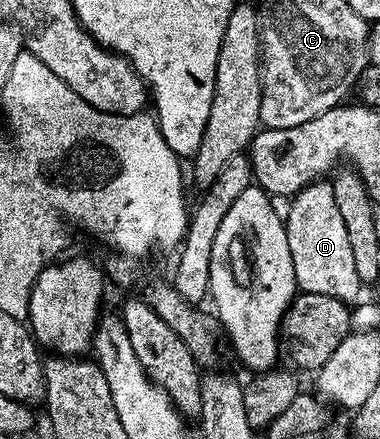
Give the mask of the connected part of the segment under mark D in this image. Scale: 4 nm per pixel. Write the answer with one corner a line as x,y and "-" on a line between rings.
313,182
291,197
292,205
284,220
286,238
290,242
290,258
294,262
294,278
300,292
310,294
330,294
352,302
362,291
358,270
354,270
354,257
350,251
350,241
342,213
334,202
331,183

